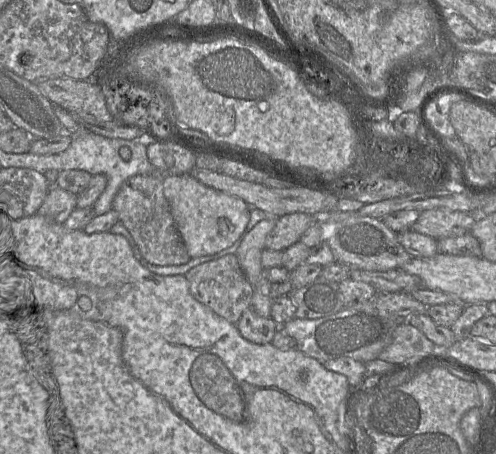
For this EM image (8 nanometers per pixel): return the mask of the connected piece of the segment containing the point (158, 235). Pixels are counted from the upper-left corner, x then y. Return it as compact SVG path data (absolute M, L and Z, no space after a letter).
M136 175L127 179L120 187L112 202L112 210L118 214L119 221L110 229L110 233L119 234L128 241L135 258L152 273L171 276L185 275L193 267L216 260L227 254L235 254L245 235L269 213L250 207L250 219L239 239L229 248L216 254L191 258L177 229L168 201L164 196L163 177Z

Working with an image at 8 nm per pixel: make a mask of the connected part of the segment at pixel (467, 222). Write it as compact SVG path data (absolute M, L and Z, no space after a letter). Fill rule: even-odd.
M444 208L419 212L420 215L411 229L434 239L465 235L470 232L477 219L474 213Z

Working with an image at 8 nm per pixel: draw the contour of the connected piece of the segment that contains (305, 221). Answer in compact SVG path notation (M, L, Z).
M290 213L276 220L265 239L265 248L284 251L300 240L302 234L314 223L314 217L306 213Z

